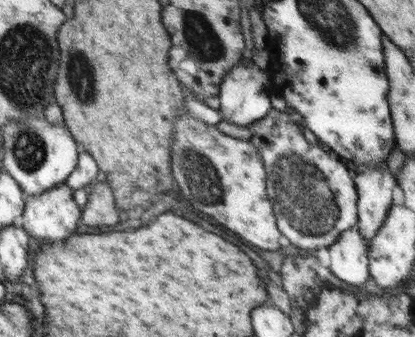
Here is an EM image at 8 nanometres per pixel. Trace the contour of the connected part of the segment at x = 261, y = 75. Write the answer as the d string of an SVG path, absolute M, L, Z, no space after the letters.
M252 62L248 66L236 66L229 69L216 94L219 99L218 111L225 116L224 121L246 128L253 121L262 119L271 108L268 95L272 83L267 70L257 67Z

